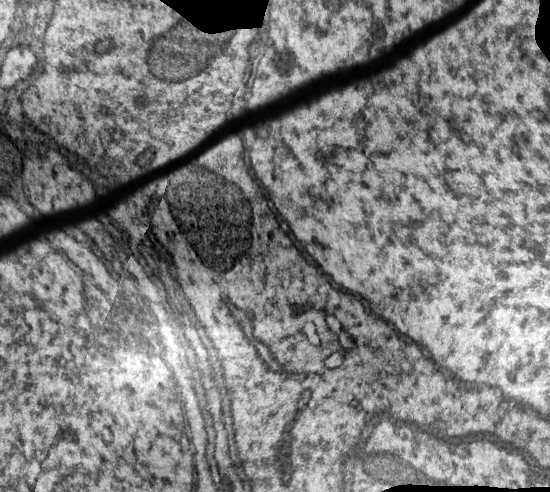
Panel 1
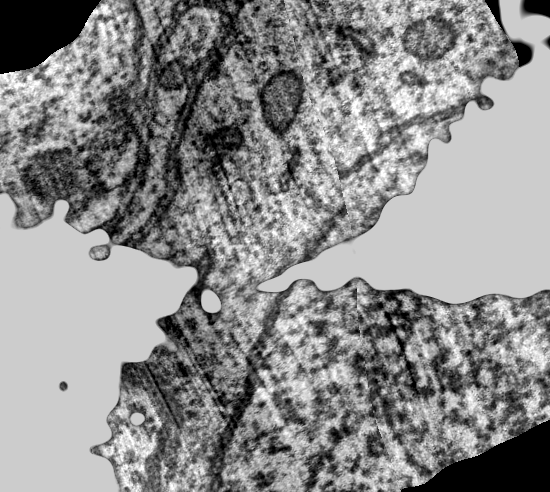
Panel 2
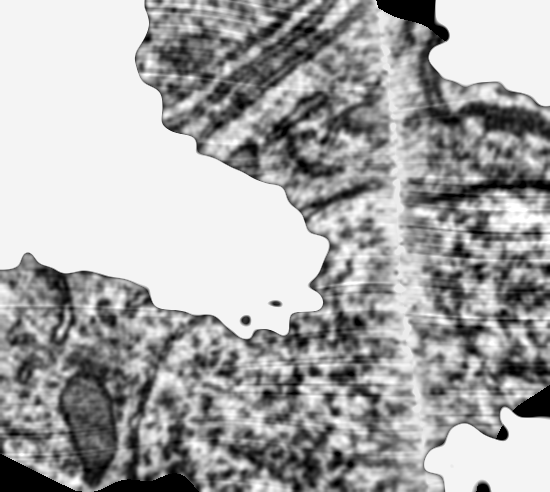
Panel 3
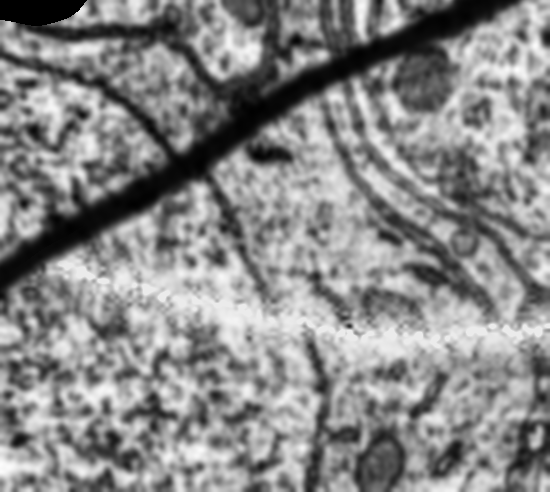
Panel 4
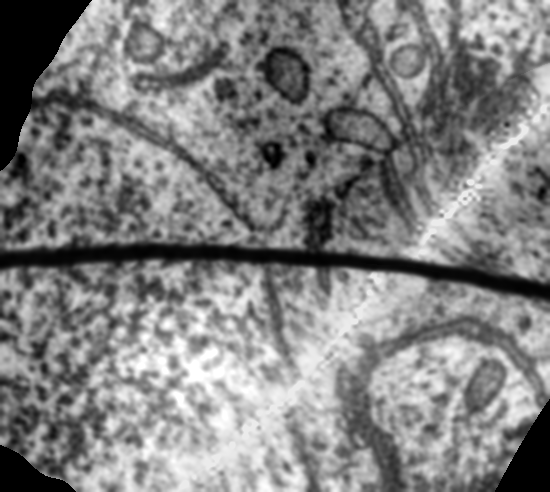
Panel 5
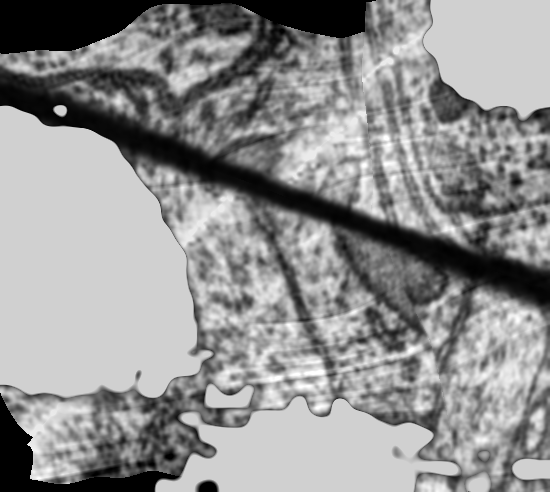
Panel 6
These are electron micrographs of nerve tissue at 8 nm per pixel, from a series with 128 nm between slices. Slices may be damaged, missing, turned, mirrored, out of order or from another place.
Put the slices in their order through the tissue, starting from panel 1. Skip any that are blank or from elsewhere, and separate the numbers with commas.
1, 3, 6, 4, 2, 5

